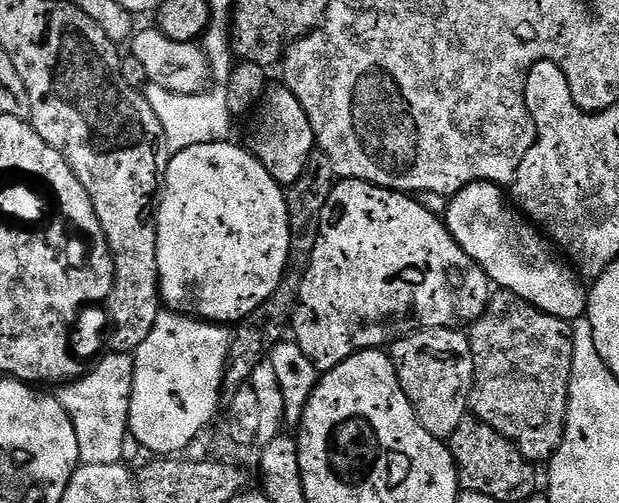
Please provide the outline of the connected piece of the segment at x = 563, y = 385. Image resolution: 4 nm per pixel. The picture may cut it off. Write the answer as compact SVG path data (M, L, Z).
M496 289L491 292L486 309L471 324L467 337L474 357L471 414L490 425L490 429L497 431L502 437L509 439L533 464L540 465L540 462L543 464L551 460L558 445L562 445L566 429L568 390L574 361L572 323L540 311L514 293Z

